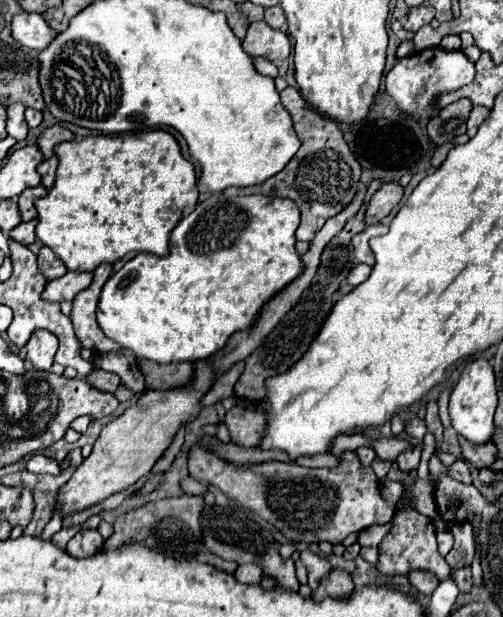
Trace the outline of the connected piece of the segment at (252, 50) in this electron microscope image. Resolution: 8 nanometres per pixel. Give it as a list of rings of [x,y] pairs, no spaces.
[[[258,21],[258,23],[250,25],[242,47],[254,59],[264,57],[272,63],[284,61],[290,55],[290,41],[288,41],[286,33],[272,29],[264,21]]]

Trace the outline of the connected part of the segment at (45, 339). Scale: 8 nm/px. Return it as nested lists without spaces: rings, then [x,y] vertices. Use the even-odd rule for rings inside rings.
[[[34,331],[30,341],[26,343],[28,361],[34,369],[50,369],[56,355],[56,337],[50,331]]]

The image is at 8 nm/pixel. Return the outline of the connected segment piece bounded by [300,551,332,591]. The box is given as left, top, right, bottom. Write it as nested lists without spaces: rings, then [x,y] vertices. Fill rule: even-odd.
[[[302,551],[302,553],[300,553],[300,559],[302,559],[302,563],[304,563],[306,569],[308,569],[308,585],[310,585],[310,589],[314,591],[314,589],[318,587],[320,579],[332,569],[332,565],[330,565],[326,559],[314,555],[312,551]]]

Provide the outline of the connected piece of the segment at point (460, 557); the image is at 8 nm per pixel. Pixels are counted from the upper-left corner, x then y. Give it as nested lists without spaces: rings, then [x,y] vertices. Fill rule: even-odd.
[[[468,521],[450,523],[450,531],[454,535],[454,547],[446,555],[448,565],[456,571],[472,563],[474,557],[474,539],[472,539],[472,525]]]

